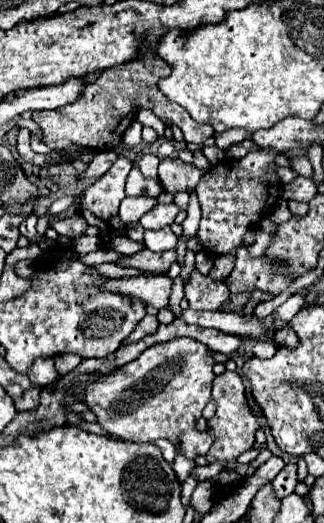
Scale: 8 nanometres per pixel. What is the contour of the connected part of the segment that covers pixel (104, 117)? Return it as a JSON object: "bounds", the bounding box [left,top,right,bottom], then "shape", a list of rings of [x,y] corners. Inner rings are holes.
{"bounds":[33,57,213,151],"shape":[[[139,57],[125,65],[105,69],[93,83],[87,83],[83,87],[81,97],[75,103],[69,103],[53,111],[51,109],[37,111],[33,113],[33,121],[43,129],[45,135],[43,141],[51,149],[69,149],[77,145],[95,151],[103,151],[103,149],[111,151],[121,143],[123,133],[129,129],[129,125],[137,119],[137,113],[143,109],[153,111],[159,119],[163,119],[165,125],[177,125],[183,131],[185,141],[209,139],[213,135],[211,125],[199,125],[177,103],[169,99],[161,99],[157,81],[167,77],[169,73],[171,73],[171,65],[167,61],[161,61],[161,57]],[[185,121],[193,121],[193,123],[185,123]]]}

